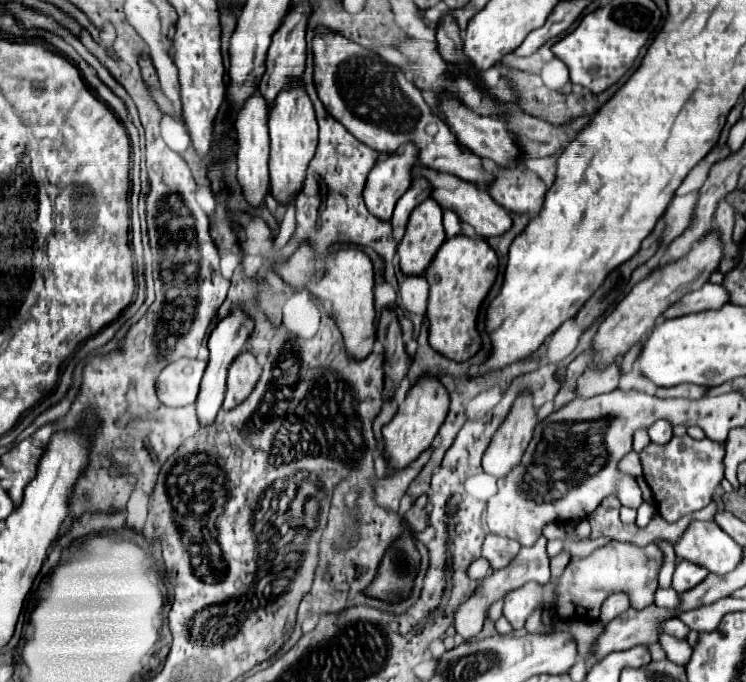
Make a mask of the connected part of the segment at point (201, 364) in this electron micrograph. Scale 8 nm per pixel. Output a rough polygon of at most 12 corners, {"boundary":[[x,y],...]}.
{"boundary":[[170,362],[156,380],[164,406],[196,402],[206,362]]}

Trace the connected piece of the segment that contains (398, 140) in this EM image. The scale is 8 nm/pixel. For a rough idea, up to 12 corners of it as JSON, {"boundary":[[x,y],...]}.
{"boundary":[[324,28],[318,98],[382,154],[414,142],[422,166],[480,188],[456,142],[398,66]]}

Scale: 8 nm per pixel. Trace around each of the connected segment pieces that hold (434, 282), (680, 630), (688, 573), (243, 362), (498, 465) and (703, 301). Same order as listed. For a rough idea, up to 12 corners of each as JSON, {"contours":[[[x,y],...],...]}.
{"contours":[[[456,234],[426,268],[436,352],[480,350],[476,316],[496,280],[486,240]],[[668,618],[662,632],[686,638],[688,628],[682,620]],[[688,560],[674,570],[672,588],[678,594],[692,590],[708,576]],[[238,354],[228,368],[224,408],[234,408],[258,382],[254,354]],[[530,396],[514,402],[484,452],[484,472],[506,478],[532,440]],[[706,282],[684,294],[662,316],[720,308],[726,290]]]}

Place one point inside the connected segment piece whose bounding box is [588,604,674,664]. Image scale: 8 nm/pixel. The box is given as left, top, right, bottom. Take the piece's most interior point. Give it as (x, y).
(638, 626)

